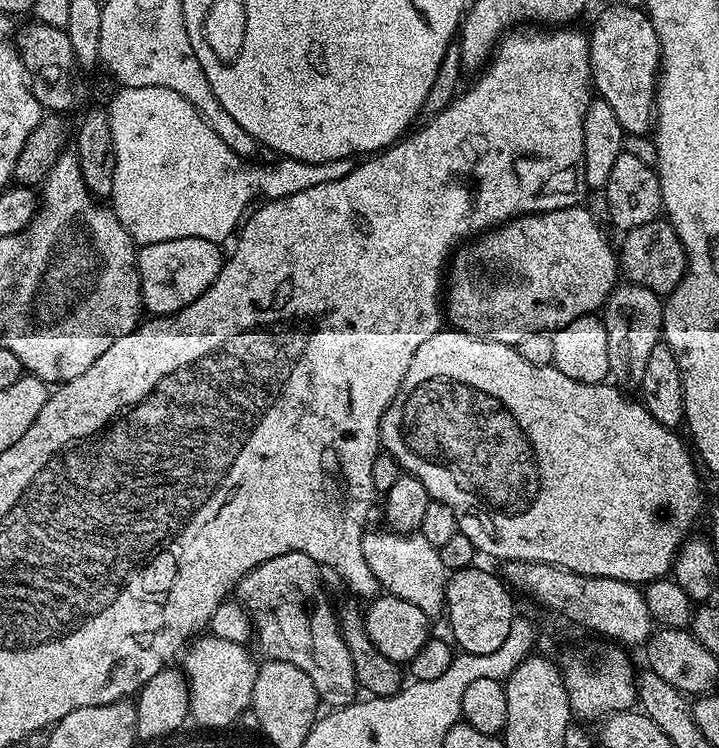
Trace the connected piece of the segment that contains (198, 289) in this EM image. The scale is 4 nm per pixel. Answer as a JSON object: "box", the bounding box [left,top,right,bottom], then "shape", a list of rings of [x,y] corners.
{"box":[136,238,226,316],"shape":[[[174,238],[166,242],[154,242],[153,244],[145,244],[139,249],[136,257],[136,265],[138,266],[138,274],[140,275],[140,303],[145,313],[152,316],[173,316],[178,310],[182,310],[186,306],[190,306],[190,302],[194,302],[201,294],[203,294],[212,283],[218,278],[220,268],[224,265],[226,256],[222,251],[220,253],[221,245],[214,240],[207,240],[206,238]]]}

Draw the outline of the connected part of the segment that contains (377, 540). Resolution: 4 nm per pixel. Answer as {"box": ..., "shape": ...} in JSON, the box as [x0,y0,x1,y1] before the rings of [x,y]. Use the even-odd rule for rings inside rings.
{"box":[362,530,448,618],"shape":[[[368,530],[362,538],[362,554],[366,554],[366,562],[381,589],[389,596],[406,598],[406,602],[418,606],[418,610],[430,618],[436,618],[439,612],[441,615],[445,611],[444,588],[448,585],[448,576],[442,566],[439,547],[435,543],[431,544],[424,534],[383,531]]]}

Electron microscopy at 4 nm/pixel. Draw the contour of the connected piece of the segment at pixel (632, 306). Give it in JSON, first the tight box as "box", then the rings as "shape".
{"box":[602,282,665,389],"shape":[[[627,282],[617,283],[616,289],[608,295],[602,309],[602,319],[606,326],[606,354],[610,358],[608,371],[621,389],[639,389],[646,374],[646,361],[654,346],[662,340],[664,306],[665,301],[654,290],[646,290],[646,286]]]}

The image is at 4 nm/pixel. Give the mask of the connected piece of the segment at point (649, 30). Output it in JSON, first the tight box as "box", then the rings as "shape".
{"box":[587,3,660,134],"shape":[[[609,3],[587,33],[595,95],[614,109],[625,134],[653,131],[656,114],[656,86],[660,74],[660,43],[652,19],[643,7],[614,6]]]}

